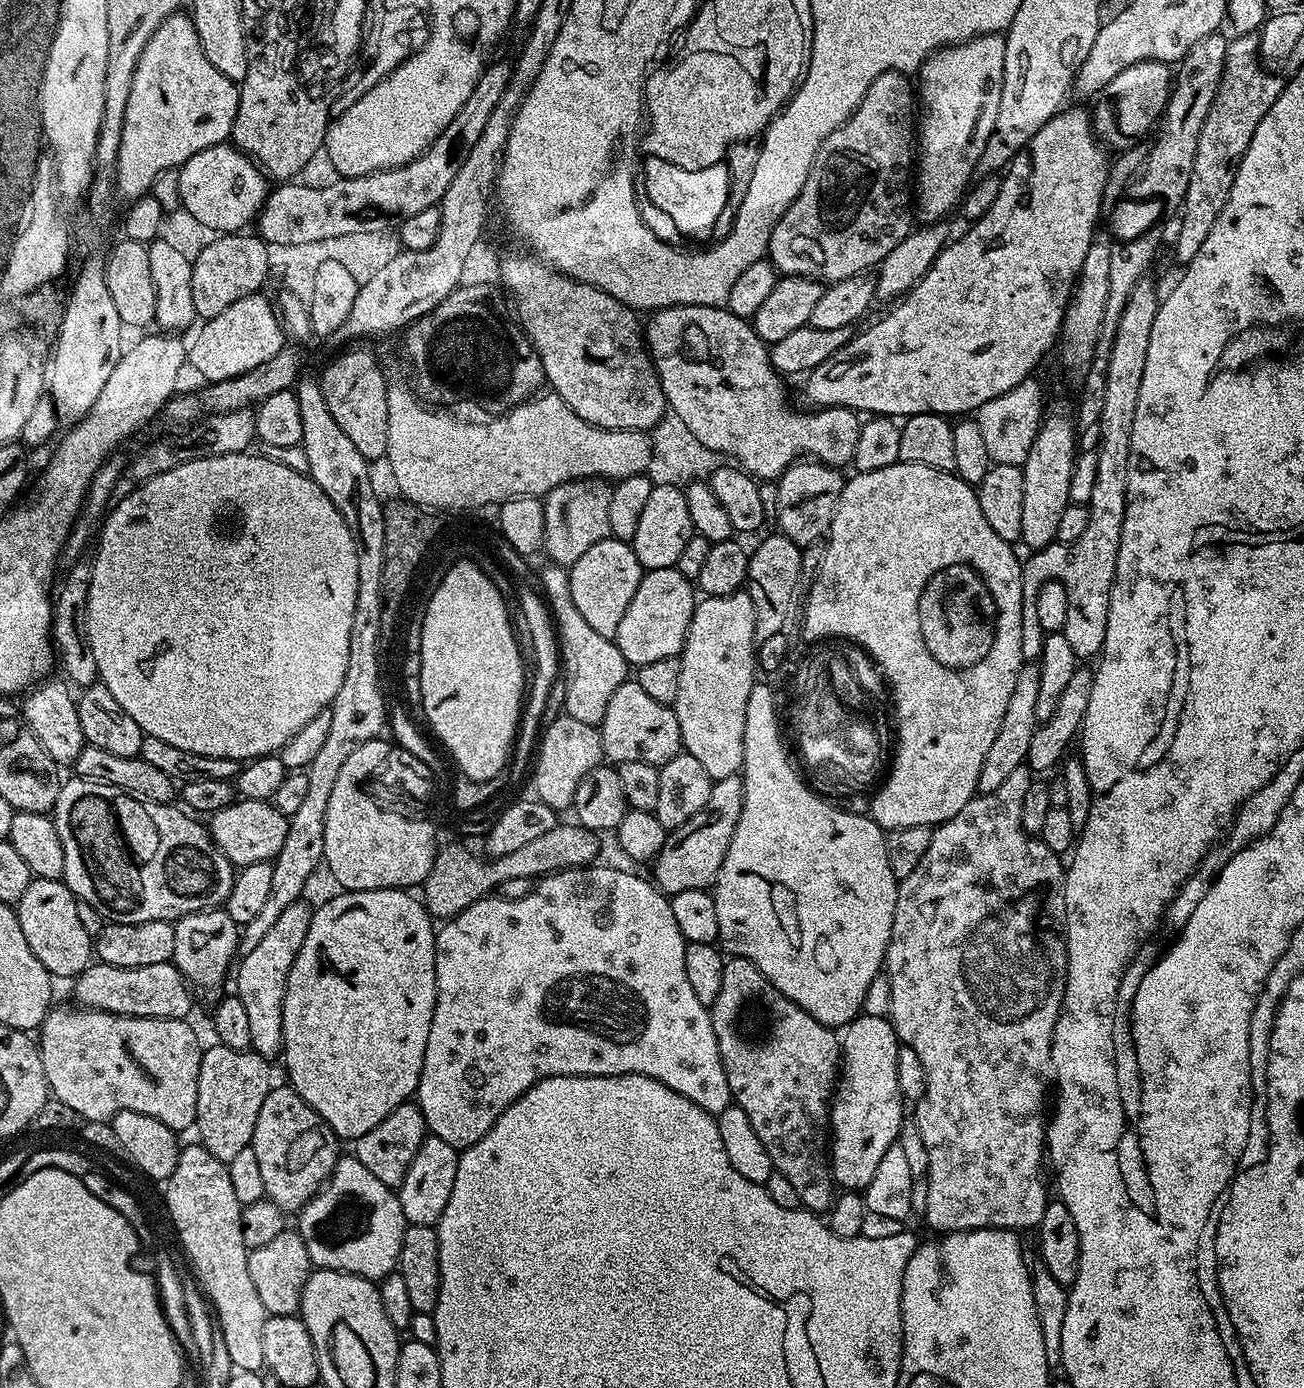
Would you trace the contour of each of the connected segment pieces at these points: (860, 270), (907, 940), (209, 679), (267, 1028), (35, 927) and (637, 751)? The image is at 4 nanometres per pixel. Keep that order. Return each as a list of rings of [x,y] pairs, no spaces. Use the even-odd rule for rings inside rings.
[[[903,72],[878,74],[878,78],[874,78],[874,82],[870,82],[870,90],[866,90],[866,94],[862,98],[862,102],[858,102],[854,114],[850,114],[850,118],[822,142],[812,163],[810,174],[806,178],[806,186],[802,186],[798,198],[794,198],[794,202],[788,207],[786,214],[782,214],[778,226],[774,226],[774,234],[768,243],[767,259],[772,261],[777,273],[784,276],[806,276],[809,280],[821,282],[835,282],[851,276],[859,276],[880,265],[886,258],[886,254],[890,254],[890,250],[894,250],[894,246],[898,246],[898,242],[902,242],[902,238],[906,238],[912,231],[914,200],[910,195],[910,189],[914,184],[914,133],[918,128],[918,96],[914,91],[913,81],[911,84],[908,80],[911,79]]]
[[[1021,766],[1018,770],[1012,771],[1006,778],[1006,782],[1002,782],[1002,786],[998,786],[998,790],[993,792],[985,792],[972,797],[972,801],[966,806],[962,806],[962,810],[958,810],[958,814],[954,814],[954,818],[937,824],[932,828],[932,837],[930,838],[930,846],[926,849],[926,855],[922,857],[922,862],[918,862],[918,866],[914,866],[914,874],[910,874],[906,879],[899,881],[896,889],[896,905],[894,906],[894,926],[890,934],[890,942],[888,943],[888,954],[886,957],[886,973],[890,982],[890,1002],[891,1011],[890,1019],[896,1037],[900,1039],[901,1045],[910,1050],[914,1050],[914,1054],[918,1054],[918,1058],[922,1061],[922,1066],[926,1070],[926,1090],[924,1091],[924,1099],[915,1101],[914,1119],[921,1132],[922,1143],[926,1148],[926,1155],[929,1158],[929,1166],[926,1173],[926,1195],[922,1205],[924,1211],[924,1220],[933,1228],[933,1233],[947,1234],[949,1232],[969,1232],[972,1228],[1007,1228],[1009,1230],[1021,1230],[1020,1228],[1035,1229],[1040,1223],[1042,1214],[1046,1210],[1050,1199],[1050,1193],[1044,1189],[1044,1180],[1040,1177],[1040,1167],[1046,1164],[1046,1112],[1044,1116],[1044,1079],[1049,1079],[1050,1069],[1052,1067],[1052,1039],[1054,1038],[1054,1030],[1056,1023],[1060,1017],[1060,1009],[1064,1006],[1064,991],[1066,990],[1066,978],[1068,977],[1068,947],[1064,941],[1064,874],[1065,865],[1062,863],[1061,857],[1057,853],[1050,850],[1050,846],[1046,846],[1039,838],[1033,838],[1022,826],[1022,802],[1026,798],[1026,790],[1030,790],[1030,786],[1034,782],[1034,776],[1027,767]]]
[[[246,451],[246,452],[235,452],[235,453],[234,453],[234,454],[222,454],[222,455],[221,455],[221,456],[202,456],[202,455],[197,455],[197,456],[196,456],[196,457],[195,457],[195,458],[188,458],[188,459],[185,459],[185,460],[184,460],[184,461],[183,461],[183,462],[181,462],[181,463],[179,463],[179,464],[177,464],[177,465],[176,465],[176,467],[175,467],[175,468],[171,468],[171,469],[170,469],[170,470],[166,470],[166,471],[165,471],[165,472],[163,472],[163,473],[162,473],[162,474],[158,474],[158,475],[157,475],[157,476],[151,476],[151,478],[149,478],[149,479],[148,479],[148,480],[146,480],[146,481],[144,481],[144,483],[143,483],[143,484],[141,484],[141,485],[139,485],[139,486],[136,486],[136,487],[133,487],[133,489],[132,489],[132,491],[131,491],[131,492],[129,492],[129,493],[128,493],[128,495],[126,495],[126,496],[121,496],[121,497],[119,497],[119,499],[117,499],[117,500],[116,500],[116,501],[115,501],[115,503],[113,503],[113,504],[112,504],[112,505],[111,505],[111,508],[110,508],[110,511],[109,511],[109,512],[108,512],[108,513],[107,513],[107,515],[105,515],[105,517],[104,517],[104,519],[103,519],[103,521],[102,521],[102,527],[101,527],[101,529],[100,529],[100,531],[99,531],[99,533],[98,533],[98,544],[99,544],[99,540],[100,540],[100,549],[98,549],[98,550],[97,550],[97,552],[96,552],[96,560],[95,560],[95,559],[94,559],[94,563],[93,563],[93,564],[92,564],[92,581],[90,581],[90,583],[89,583],[89,584],[88,584],[88,589],[89,589],[89,590],[90,590],[90,598],[89,598],[89,599],[88,599],[88,645],[89,645],[89,646],[90,646],[90,650],[94,650],[94,662],[95,662],[95,663],[96,663],[96,675],[97,675],[97,677],[98,677],[98,680],[99,680],[99,683],[102,683],[102,684],[104,684],[104,685],[105,685],[105,686],[106,686],[106,690],[110,690],[110,694],[114,694],[114,698],[115,698],[115,700],[116,700],[116,701],[117,701],[117,702],[119,702],[119,703],[120,703],[120,705],[122,705],[122,710],[126,710],[126,714],[130,714],[130,718],[134,718],[134,722],[138,722],[138,726],[139,726],[139,727],[140,727],[140,729],[142,729],[142,731],[144,731],[144,735],[145,735],[145,736],[153,736],[153,737],[154,737],[154,738],[162,738],[162,742],[170,742],[170,746],[178,746],[178,750],[190,750],[190,754],[202,754],[202,755],[203,755],[203,756],[209,756],[209,757],[210,757],[210,758],[230,758],[230,759],[231,759],[231,760],[238,760],[238,761],[241,761],[241,762],[247,762],[247,761],[249,761],[249,760],[257,760],[257,759],[258,759],[258,757],[260,757],[260,756],[270,756],[270,755],[273,755],[273,754],[276,754],[276,753],[279,753],[279,751],[280,751],[280,749],[281,749],[281,748],[283,748],[283,747],[284,747],[284,744],[285,744],[285,743],[286,743],[286,742],[290,742],[290,738],[294,738],[294,734],[298,734],[298,730],[302,730],[302,726],[306,726],[306,722],[310,722],[310,718],[314,718],[314,714],[318,714],[318,713],[319,713],[319,712],[320,712],[320,711],[322,711],[322,709],[324,709],[324,708],[326,708],[326,707],[329,707],[329,705],[331,705],[331,702],[332,702],[332,699],[334,699],[334,698],[335,698],[335,696],[336,696],[336,695],[337,695],[337,694],[338,694],[338,686],[342,686],[342,678],[346,678],[346,662],[347,662],[347,661],[348,661],[348,659],[349,659],[349,658],[350,658],[350,626],[351,626],[351,625],[352,625],[352,623],[353,623],[353,622],[354,622],[354,602],[355,602],[355,601],[356,601],[356,599],[357,599],[357,598],[358,598],[358,541],[357,541],[357,539],[356,539],[356,537],[355,537],[355,535],[354,535],[354,532],[353,532],[353,529],[352,529],[352,528],[351,528],[351,527],[350,527],[350,524],[349,524],[349,521],[348,521],[348,520],[347,520],[347,519],[346,519],[346,517],[345,517],[345,515],[344,515],[344,513],[342,513],[342,512],[340,512],[340,511],[339,511],[339,510],[338,510],[338,509],[336,509],[336,502],[335,502],[335,501],[334,501],[334,500],[331,500],[331,498],[329,498],[329,497],[328,497],[328,496],[327,496],[327,494],[325,494],[325,492],[323,492],[323,491],[322,491],[322,490],[321,490],[321,489],[320,489],[320,487],[319,487],[319,485],[317,485],[317,484],[316,484],[316,483],[315,483],[315,481],[313,481],[313,480],[312,480],[312,477],[311,477],[311,476],[309,476],[309,475],[307,475],[307,474],[305,474],[305,473],[303,473],[303,472],[295,472],[295,471],[294,471],[294,469],[292,469],[292,468],[291,468],[291,467],[290,467],[290,466],[286,466],[286,465],[285,465],[285,464],[283,464],[283,463],[282,463],[282,462],[278,462],[278,461],[277,461],[277,460],[276,460],[276,459],[275,459],[275,458],[273,458],[273,457],[272,457],[272,456],[271,456],[271,455],[268,455],[268,456],[252,456],[252,455],[253,455],[253,453],[252,453],[252,452],[251,452],[251,451]],[[222,514],[234,514],[234,515],[236,515],[236,517],[237,517],[237,518],[239,518],[239,519],[240,519],[240,532],[239,532],[239,533],[238,533],[238,534],[234,534],[234,535],[233,535],[233,536],[223,536],[223,534],[221,534],[221,532],[219,532],[219,531],[218,531],[218,530],[217,530],[217,529],[216,529],[216,517],[218,517],[218,516],[221,516],[221,515],[222,515]]]
[[[307,899],[294,901],[274,922],[271,930],[266,930],[262,942],[254,946],[254,950],[243,953],[236,972],[235,991],[240,997],[242,1006],[246,1006],[246,1014],[250,1025],[251,1051],[265,1060],[272,1062],[284,1051],[284,1031],[282,1030],[282,1006],[286,994],[286,982],[290,974],[290,966],[294,966],[294,958],[302,950],[302,942],[306,942],[306,930],[310,930],[310,922],[314,911]],[[244,959],[244,961],[242,961]]]
[[[33,878],[26,886],[26,894],[14,906],[18,926],[26,938],[26,946],[42,962],[48,975],[53,978],[69,976],[75,978],[87,970],[94,960],[94,937],[82,926],[76,909],[77,898],[63,880]]]
[[[625,682],[614,690],[614,698],[610,698],[610,706],[606,708],[606,718],[598,727],[605,757],[617,765],[650,762],[659,766],[682,751],[675,707],[654,702],[654,698],[649,698],[642,686],[634,682]]]

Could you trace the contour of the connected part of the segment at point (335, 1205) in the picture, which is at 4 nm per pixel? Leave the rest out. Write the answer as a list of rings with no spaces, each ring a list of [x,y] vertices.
[[[344,1154],[334,1166],[332,1176],[323,1188],[308,1200],[308,1205],[298,1213],[300,1225],[298,1231],[306,1242],[313,1265],[317,1269],[329,1268],[335,1272],[349,1272],[373,1282],[379,1282],[385,1276],[397,1271],[402,1250],[402,1238],[406,1221],[402,1214],[399,1195],[386,1187],[354,1154]]]

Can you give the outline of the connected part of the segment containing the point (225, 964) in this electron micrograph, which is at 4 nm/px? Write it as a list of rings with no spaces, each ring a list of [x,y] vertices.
[[[223,907],[208,908],[204,912],[192,912],[182,917],[175,921],[175,925],[171,963],[176,965],[176,969],[193,989],[218,987],[223,982],[228,967],[230,972],[238,956],[241,929],[234,922],[234,918],[230,918],[230,914]]]

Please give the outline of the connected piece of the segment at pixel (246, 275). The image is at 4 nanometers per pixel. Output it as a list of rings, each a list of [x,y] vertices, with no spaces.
[[[220,234],[216,242],[206,246],[202,254],[192,261],[192,277],[190,286],[194,290],[194,310],[201,321],[213,320],[226,306],[234,306],[238,298],[257,295],[264,284],[264,279],[270,276],[270,269],[267,264],[267,244],[259,235],[244,236],[248,234]]]

